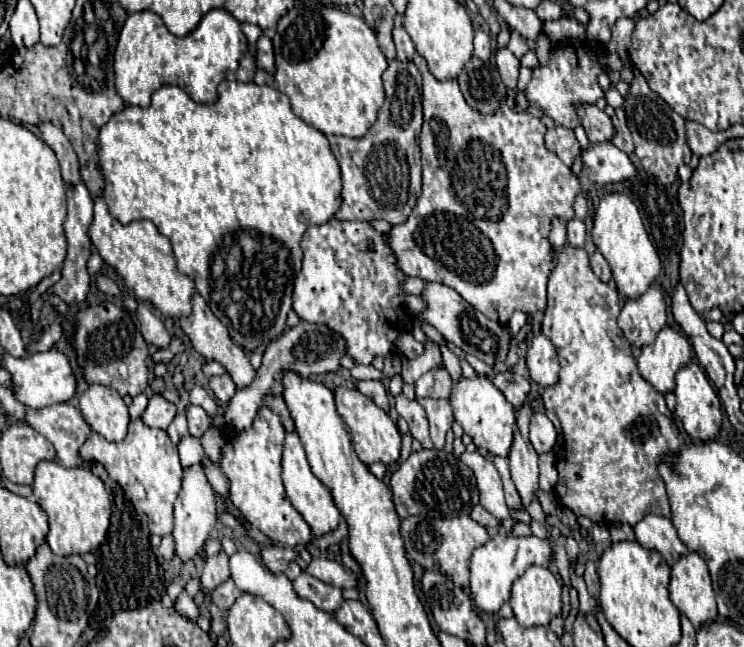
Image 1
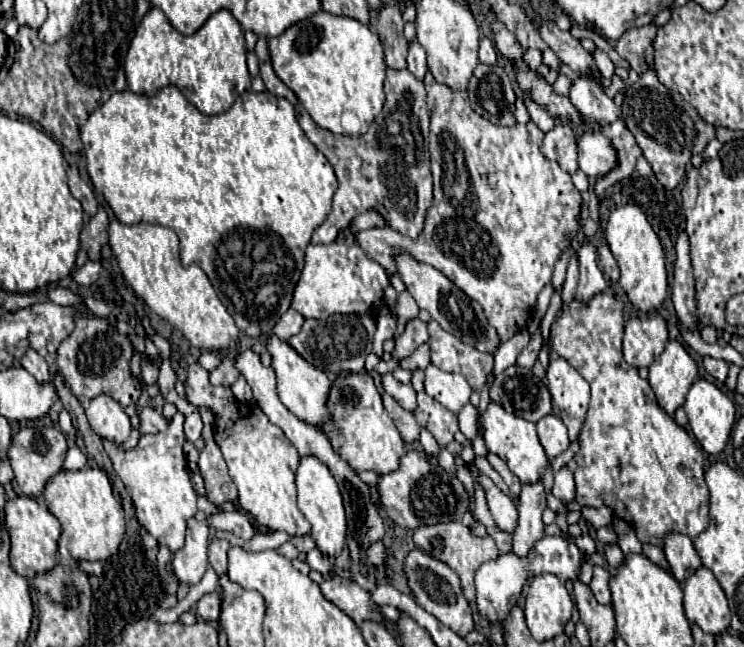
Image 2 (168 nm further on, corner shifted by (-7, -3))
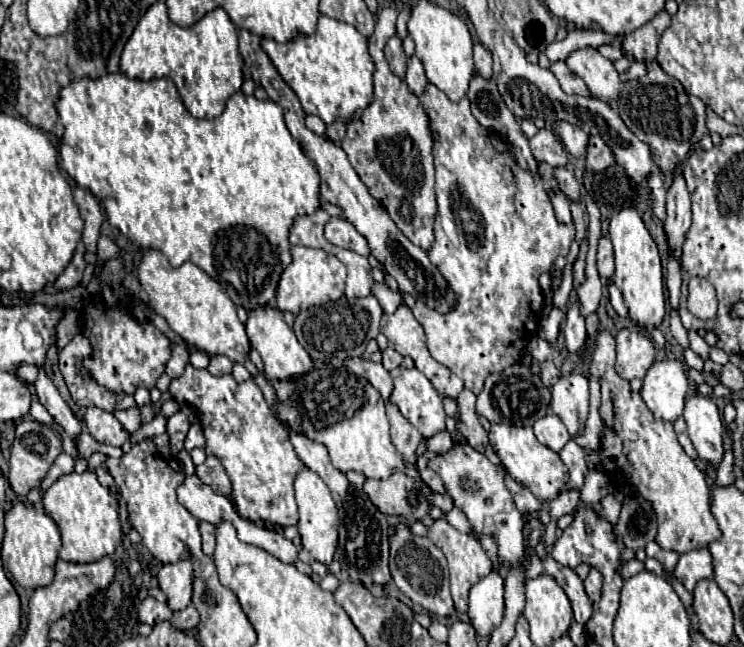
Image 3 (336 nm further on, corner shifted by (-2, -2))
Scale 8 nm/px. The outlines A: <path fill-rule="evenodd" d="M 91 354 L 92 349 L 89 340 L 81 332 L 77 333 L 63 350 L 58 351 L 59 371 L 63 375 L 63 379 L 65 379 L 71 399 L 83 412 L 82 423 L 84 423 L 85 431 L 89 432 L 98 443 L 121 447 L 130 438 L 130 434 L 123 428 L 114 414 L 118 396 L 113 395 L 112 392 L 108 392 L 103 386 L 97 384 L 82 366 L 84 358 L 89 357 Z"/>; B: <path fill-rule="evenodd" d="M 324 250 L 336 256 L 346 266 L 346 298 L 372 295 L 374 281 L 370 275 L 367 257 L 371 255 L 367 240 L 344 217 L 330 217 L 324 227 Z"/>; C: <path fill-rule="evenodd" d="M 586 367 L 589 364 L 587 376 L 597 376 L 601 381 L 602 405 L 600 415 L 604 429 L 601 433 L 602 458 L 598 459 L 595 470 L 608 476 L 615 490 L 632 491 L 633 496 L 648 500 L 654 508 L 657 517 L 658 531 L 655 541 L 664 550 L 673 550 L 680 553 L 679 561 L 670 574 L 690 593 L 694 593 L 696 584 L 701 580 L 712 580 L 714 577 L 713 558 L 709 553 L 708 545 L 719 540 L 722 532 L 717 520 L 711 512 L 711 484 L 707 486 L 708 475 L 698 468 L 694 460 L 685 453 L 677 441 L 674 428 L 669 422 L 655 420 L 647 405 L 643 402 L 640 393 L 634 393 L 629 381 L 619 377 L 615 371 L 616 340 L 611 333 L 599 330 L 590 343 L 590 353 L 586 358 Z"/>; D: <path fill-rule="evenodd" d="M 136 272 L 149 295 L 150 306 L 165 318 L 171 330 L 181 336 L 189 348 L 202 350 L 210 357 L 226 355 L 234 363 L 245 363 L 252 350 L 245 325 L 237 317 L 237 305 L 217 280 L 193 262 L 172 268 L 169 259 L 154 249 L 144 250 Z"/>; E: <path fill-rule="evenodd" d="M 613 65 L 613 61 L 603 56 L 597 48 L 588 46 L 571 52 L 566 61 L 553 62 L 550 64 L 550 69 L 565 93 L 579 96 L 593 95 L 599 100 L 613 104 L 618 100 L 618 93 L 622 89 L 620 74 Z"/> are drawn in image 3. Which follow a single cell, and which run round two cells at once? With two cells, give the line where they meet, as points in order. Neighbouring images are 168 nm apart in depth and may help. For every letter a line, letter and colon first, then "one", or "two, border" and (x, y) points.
A: two, border (82, 410), (90, 405), (94, 405), (113, 412)
B: two, border (326, 243), (329, 242), (340, 247), (347, 247), (366, 257)
C: two, border (707, 548), (695, 548), (680, 553)
D: one
E: two, border (566, 61), (566, 66), (582, 80), (591, 95)

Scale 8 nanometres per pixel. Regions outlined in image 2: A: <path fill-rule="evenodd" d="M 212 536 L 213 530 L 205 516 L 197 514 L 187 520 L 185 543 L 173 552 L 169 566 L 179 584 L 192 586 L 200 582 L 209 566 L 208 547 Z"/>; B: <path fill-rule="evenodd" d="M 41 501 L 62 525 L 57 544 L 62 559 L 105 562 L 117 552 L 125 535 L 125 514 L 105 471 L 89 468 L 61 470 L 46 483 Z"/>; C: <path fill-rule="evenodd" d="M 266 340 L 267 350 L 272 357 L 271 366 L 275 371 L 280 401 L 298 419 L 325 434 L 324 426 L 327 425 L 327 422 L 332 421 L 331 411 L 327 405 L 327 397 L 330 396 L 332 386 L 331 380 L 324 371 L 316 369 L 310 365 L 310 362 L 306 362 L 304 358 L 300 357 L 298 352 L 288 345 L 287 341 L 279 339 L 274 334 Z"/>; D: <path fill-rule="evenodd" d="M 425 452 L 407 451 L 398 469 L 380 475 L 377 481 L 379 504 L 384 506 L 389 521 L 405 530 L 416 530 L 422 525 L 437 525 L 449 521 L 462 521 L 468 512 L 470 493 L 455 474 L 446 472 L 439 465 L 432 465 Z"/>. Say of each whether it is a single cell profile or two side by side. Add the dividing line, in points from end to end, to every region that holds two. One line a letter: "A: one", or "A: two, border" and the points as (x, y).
A: one
B: one
C: one
D: one

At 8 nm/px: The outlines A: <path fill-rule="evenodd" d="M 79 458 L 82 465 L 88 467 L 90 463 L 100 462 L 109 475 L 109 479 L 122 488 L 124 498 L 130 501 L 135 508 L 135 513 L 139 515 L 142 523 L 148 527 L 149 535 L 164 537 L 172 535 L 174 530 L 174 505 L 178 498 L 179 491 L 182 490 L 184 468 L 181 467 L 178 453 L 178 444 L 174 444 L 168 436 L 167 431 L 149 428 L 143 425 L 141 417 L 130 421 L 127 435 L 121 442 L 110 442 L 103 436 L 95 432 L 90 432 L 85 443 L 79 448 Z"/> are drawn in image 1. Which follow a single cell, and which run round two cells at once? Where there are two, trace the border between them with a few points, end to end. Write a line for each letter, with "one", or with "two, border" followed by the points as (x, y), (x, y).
A: one

